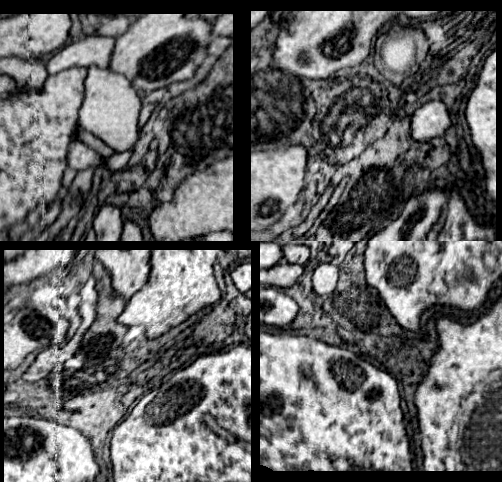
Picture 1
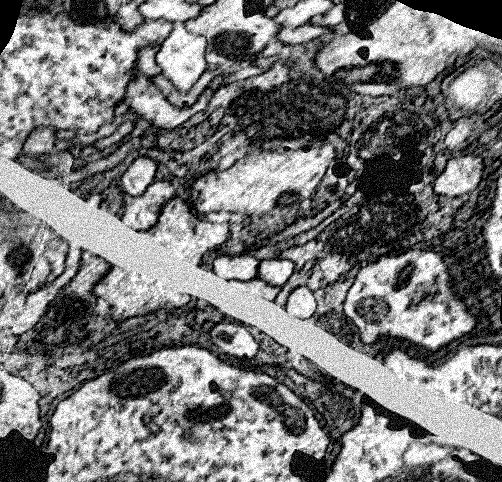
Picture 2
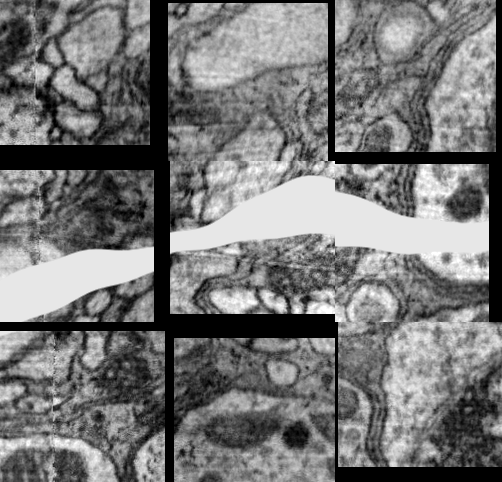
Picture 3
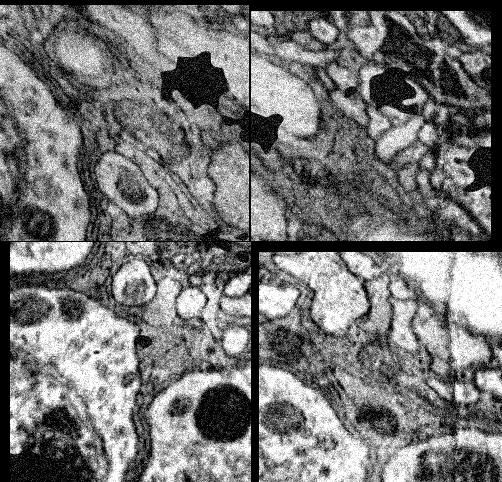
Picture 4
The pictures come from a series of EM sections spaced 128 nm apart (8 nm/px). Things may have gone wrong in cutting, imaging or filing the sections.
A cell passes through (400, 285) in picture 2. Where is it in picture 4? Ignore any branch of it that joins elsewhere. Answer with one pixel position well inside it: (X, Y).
(132, 284)

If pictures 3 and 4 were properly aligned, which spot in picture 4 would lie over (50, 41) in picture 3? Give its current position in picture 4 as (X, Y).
(420, 85)

